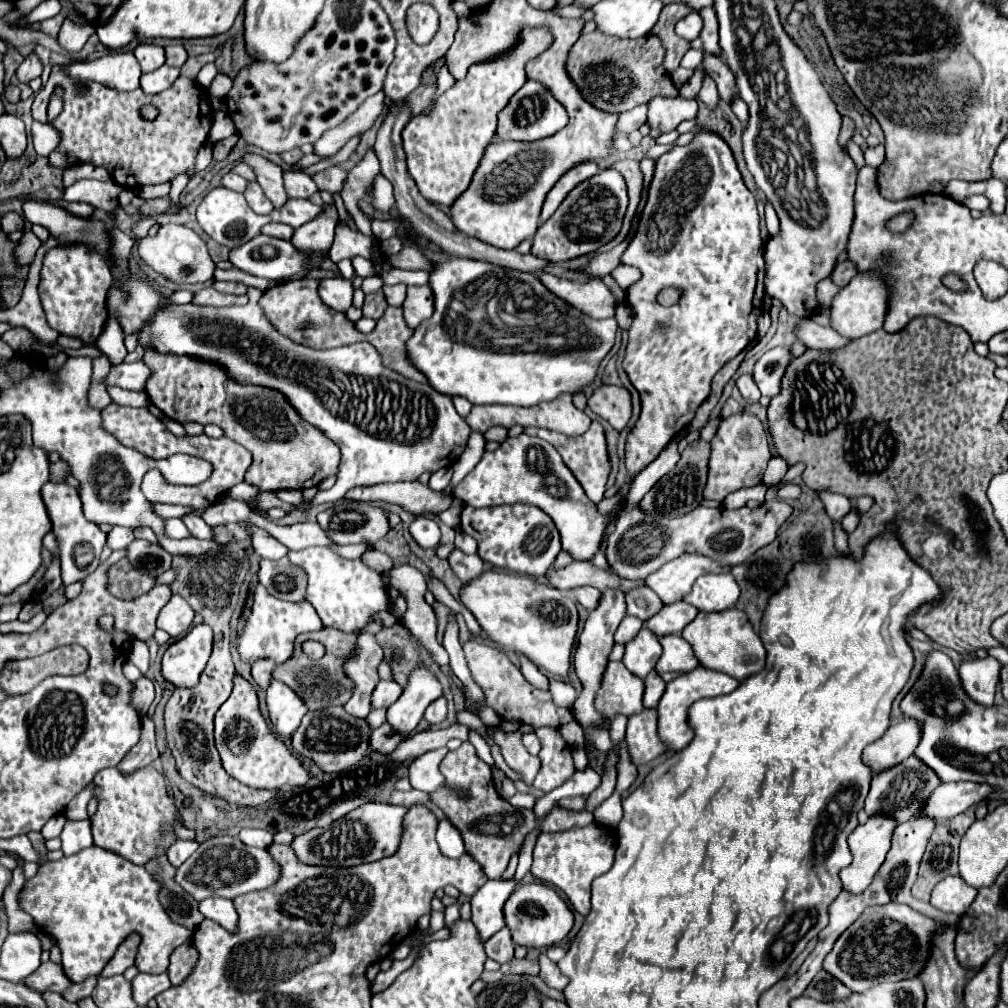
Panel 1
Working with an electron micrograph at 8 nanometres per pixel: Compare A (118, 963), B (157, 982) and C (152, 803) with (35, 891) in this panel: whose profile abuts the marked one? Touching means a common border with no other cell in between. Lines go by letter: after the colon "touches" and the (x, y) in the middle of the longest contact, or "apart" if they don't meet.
A: touches (118, 948)
B: touches (153, 973)
C: touches (119, 854)

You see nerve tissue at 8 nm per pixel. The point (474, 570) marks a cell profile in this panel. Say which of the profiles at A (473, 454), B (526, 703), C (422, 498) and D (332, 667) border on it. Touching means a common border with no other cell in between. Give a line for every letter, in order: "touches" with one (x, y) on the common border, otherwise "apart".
A: apart
B: apart
C: apart
D: apart

